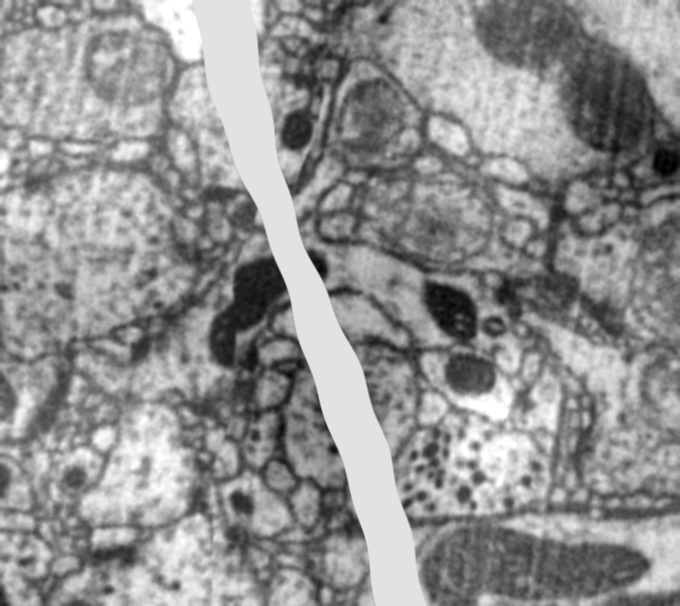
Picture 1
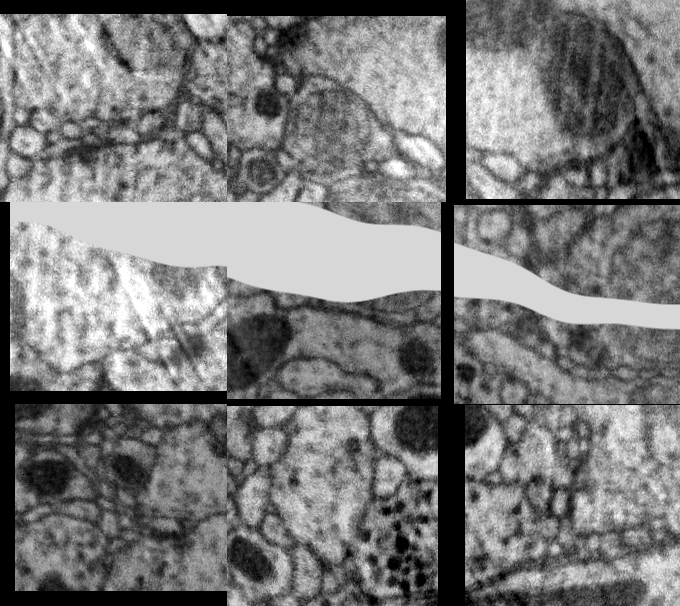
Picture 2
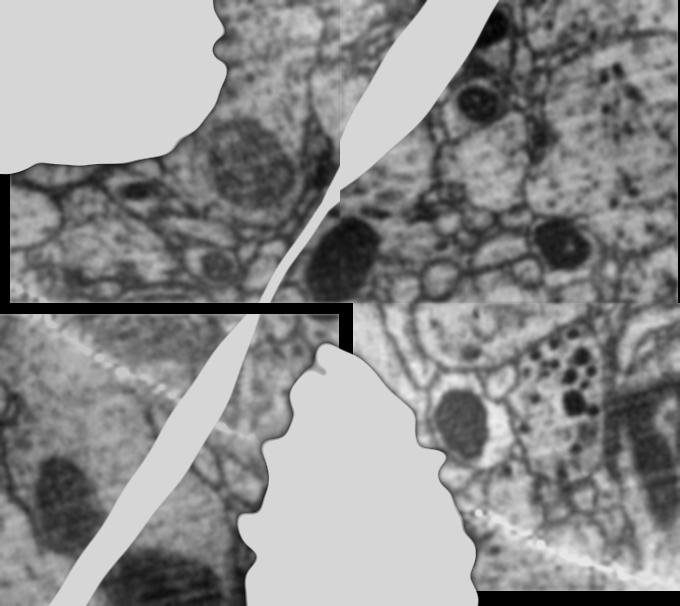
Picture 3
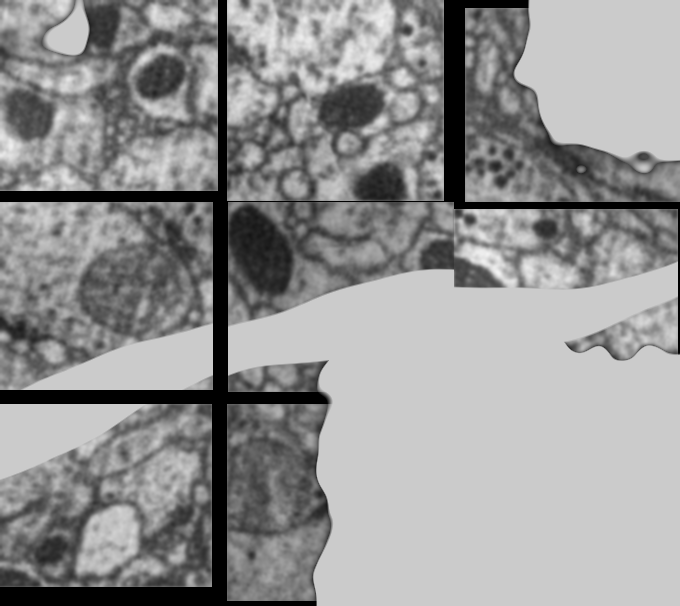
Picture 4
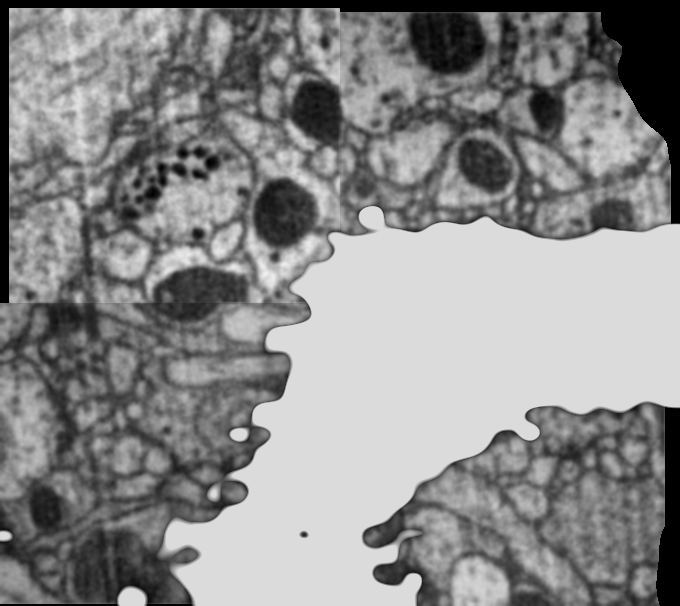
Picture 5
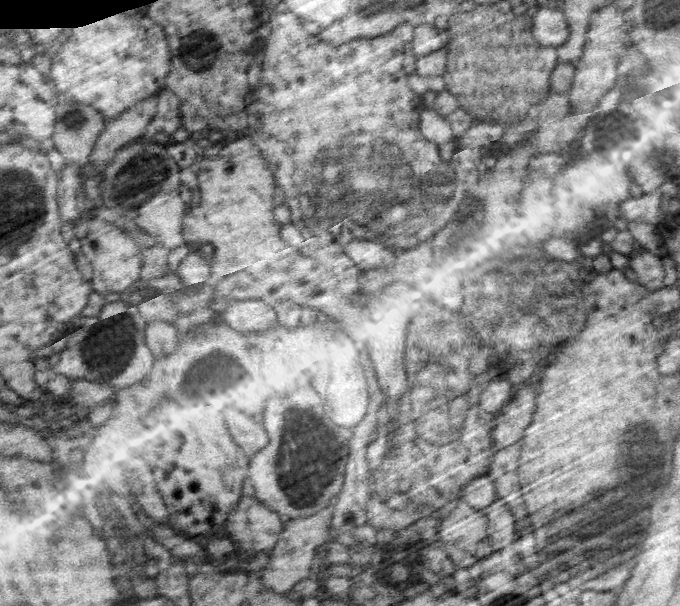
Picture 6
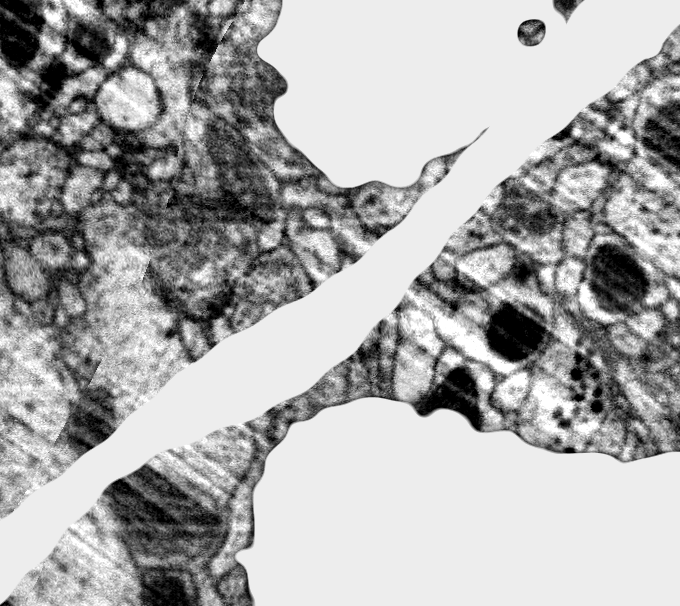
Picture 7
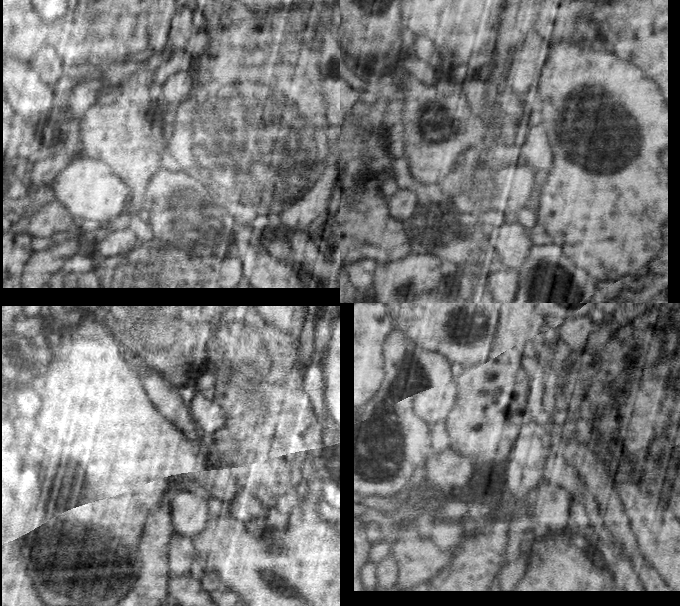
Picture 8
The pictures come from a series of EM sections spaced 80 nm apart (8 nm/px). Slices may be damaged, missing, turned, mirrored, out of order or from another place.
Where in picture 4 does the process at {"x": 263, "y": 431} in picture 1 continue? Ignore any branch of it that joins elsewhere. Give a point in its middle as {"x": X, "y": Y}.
{"x": 305, "y": 113}

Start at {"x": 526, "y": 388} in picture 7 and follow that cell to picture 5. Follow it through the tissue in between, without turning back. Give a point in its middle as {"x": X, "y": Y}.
{"x": 226, "y": 241}

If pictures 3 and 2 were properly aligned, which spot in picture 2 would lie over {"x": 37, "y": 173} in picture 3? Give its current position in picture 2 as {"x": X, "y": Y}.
{"x": 168, "y": 33}

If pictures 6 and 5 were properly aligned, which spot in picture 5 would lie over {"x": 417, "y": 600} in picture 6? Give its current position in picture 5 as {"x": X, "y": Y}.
{"x": 44, "y": 406}

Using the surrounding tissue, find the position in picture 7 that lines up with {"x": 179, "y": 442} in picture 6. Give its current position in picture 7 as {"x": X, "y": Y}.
{"x": 569, "y": 394}

